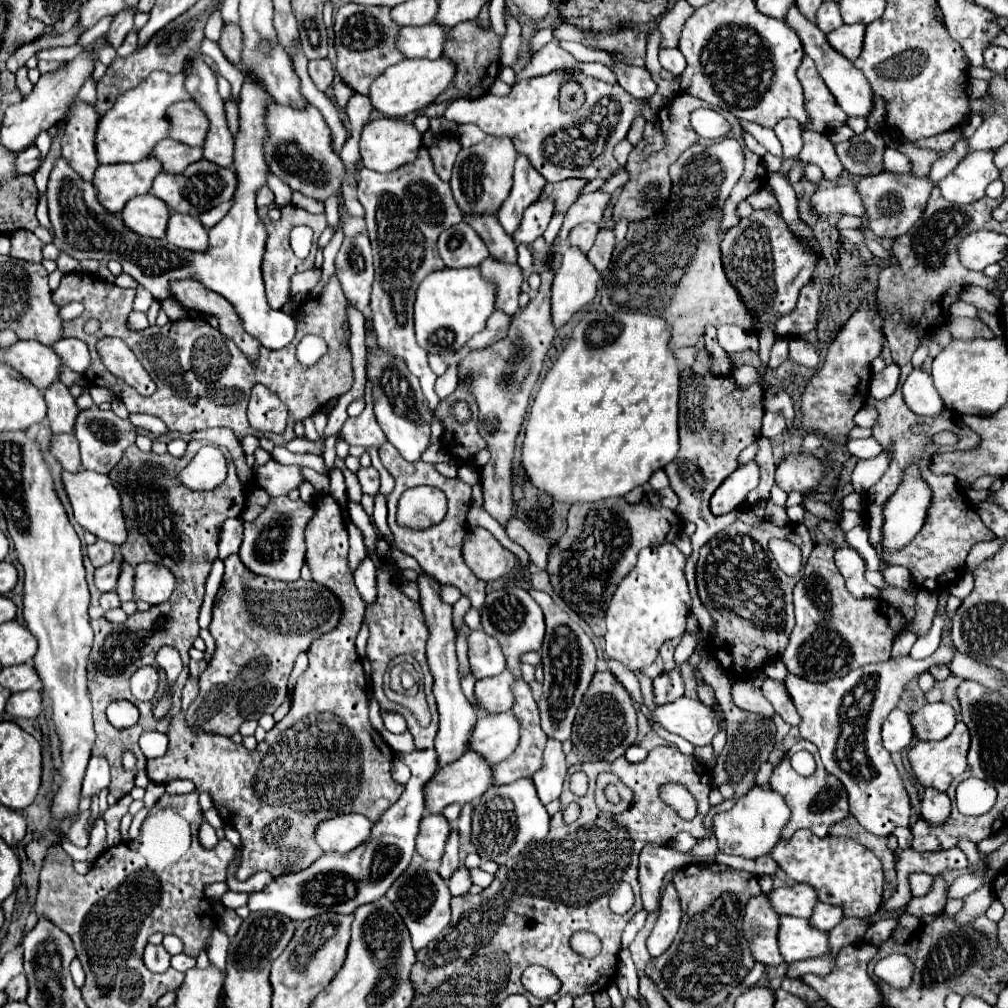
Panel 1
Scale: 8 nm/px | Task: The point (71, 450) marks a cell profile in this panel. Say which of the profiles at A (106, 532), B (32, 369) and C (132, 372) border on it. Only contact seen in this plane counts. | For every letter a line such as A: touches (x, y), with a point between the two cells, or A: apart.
A: touches (73, 472)
B: apart
C: apart

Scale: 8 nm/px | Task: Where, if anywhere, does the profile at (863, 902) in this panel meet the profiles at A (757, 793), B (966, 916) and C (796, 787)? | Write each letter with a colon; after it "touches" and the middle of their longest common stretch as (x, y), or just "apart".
A: touches (774, 846)
B: apart
C: touches (809, 830)

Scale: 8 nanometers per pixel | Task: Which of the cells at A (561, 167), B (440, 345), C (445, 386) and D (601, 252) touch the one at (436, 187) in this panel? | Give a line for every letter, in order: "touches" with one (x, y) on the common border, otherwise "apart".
A: apart
B: touches (413, 310)
C: touches (435, 389)
D: apart

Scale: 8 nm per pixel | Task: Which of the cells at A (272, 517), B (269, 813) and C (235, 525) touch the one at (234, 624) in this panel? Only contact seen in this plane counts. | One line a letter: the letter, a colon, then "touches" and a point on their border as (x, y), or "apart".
A: touches (262, 575)
B: touches (342, 614)
C: touches (230, 556)

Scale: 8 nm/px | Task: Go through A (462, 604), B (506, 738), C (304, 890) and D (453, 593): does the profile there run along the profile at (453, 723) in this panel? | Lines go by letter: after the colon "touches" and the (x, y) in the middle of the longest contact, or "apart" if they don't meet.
A: touches (452, 621)
B: touches (471, 732)
C: touches (436, 757)
D: touches (441, 599)

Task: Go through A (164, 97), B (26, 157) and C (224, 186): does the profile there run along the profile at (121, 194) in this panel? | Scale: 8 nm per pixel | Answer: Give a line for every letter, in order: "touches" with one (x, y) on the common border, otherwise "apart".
A: touches (125, 161)
B: apart
C: touches (153, 181)

